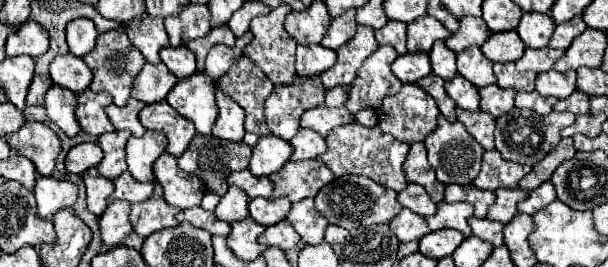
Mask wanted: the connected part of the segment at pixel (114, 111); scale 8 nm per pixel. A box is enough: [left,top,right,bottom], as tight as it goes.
[105,98,145,136]

